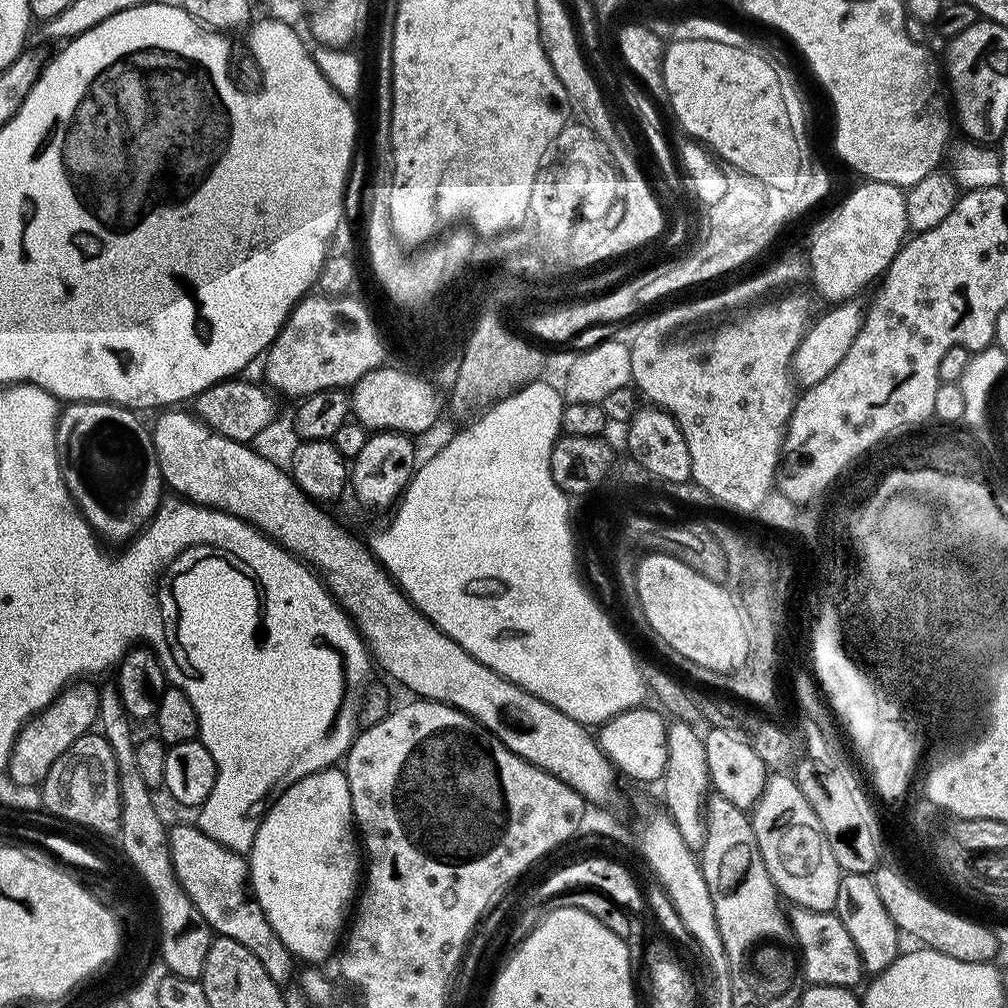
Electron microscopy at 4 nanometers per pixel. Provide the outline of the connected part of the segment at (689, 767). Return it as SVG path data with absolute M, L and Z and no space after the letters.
M672 720L668 724L668 741L666 750L666 770L662 777L664 784L664 803L669 816L671 816L674 825L682 834L682 839L686 846L693 850L699 850L704 846L706 838L706 805L710 795L710 781L708 778L708 767L706 766L706 746L704 737L693 727L693 725L682 722L681 720Z

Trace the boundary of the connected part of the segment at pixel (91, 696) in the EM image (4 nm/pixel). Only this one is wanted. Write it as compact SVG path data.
M77 682L69 685L48 708L21 728L6 769L7 775L16 784L24 787L37 787L42 784L46 774L49 773L50 766L57 761L58 757L64 754L78 738L93 729L97 723L100 698L99 689L94 684L93 686L90 684L93 683Z

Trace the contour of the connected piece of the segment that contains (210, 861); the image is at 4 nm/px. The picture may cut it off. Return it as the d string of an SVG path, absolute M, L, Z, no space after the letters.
M195 823L171 825L168 833L168 845L170 846L170 858L174 866L174 874L186 890L190 902L198 906L198 914L206 918L216 936L234 938L262 966L266 966L266 974L278 985L287 985L286 982L292 976L292 964L294 957L288 947L274 934L274 926L266 918L266 914L258 906L256 897L253 896L250 887L250 864L241 853L230 850L214 838L202 834L202 830Z

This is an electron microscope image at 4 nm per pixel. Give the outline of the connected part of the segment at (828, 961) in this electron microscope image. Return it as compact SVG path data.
M793 907L790 912L792 933L796 935L798 955L802 961L802 976L809 985L857 987L856 983L866 976L864 964L860 961L854 938L850 938L846 926L836 917L835 911L815 912Z

